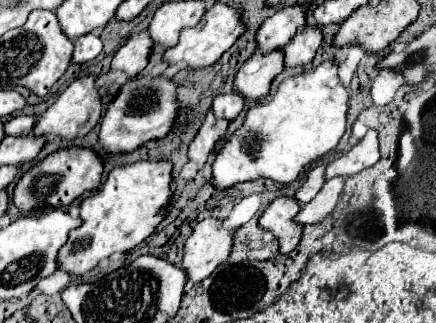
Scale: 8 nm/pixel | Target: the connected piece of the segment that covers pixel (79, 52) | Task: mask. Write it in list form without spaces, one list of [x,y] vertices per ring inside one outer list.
[[[84,34],[78,40],[74,40],[72,62],[84,64],[88,60],[94,60],[100,52],[102,52],[102,40],[96,34]]]

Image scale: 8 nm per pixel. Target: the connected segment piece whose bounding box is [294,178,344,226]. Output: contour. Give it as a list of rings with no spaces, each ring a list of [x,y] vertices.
[[[342,178],[326,180],[322,190],[308,204],[302,206],[302,210],[296,214],[294,222],[306,226],[306,224],[314,224],[314,222],[324,220],[334,210],[342,190],[344,190],[344,180]]]

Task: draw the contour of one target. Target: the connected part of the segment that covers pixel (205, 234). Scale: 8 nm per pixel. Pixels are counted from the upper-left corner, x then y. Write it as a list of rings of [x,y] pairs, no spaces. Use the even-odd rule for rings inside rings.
[[[206,218],[194,228],[184,244],[184,256],[180,264],[188,276],[188,282],[202,282],[230,256],[232,236],[234,234],[216,218]]]

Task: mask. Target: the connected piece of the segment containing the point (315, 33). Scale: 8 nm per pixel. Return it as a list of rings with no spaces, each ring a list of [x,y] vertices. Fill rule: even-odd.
[[[304,26],[286,46],[284,46],[284,66],[308,64],[322,44],[320,26]]]

